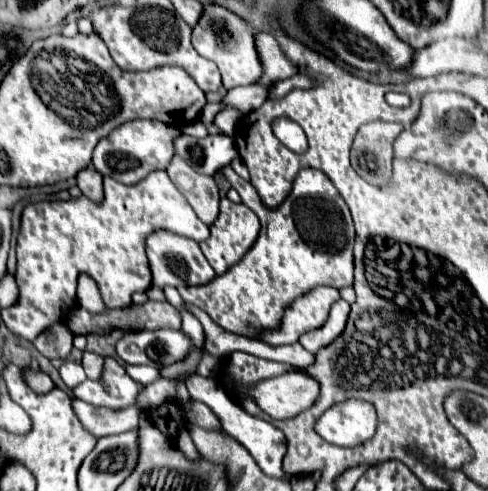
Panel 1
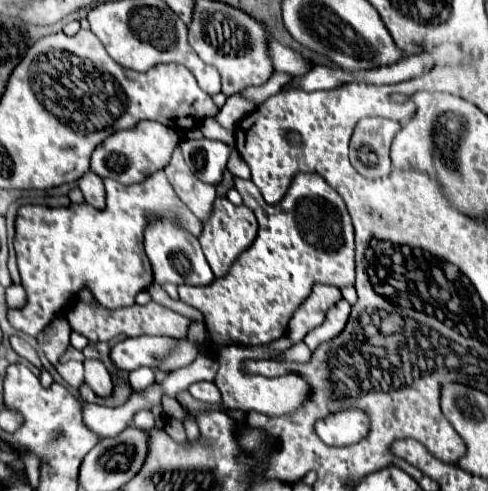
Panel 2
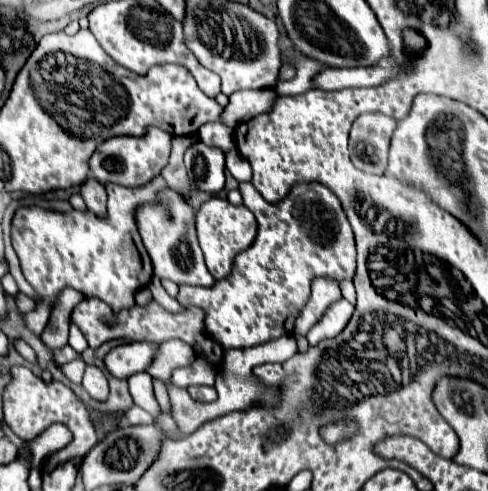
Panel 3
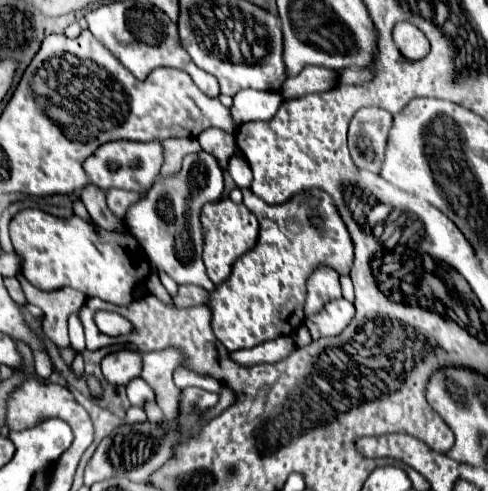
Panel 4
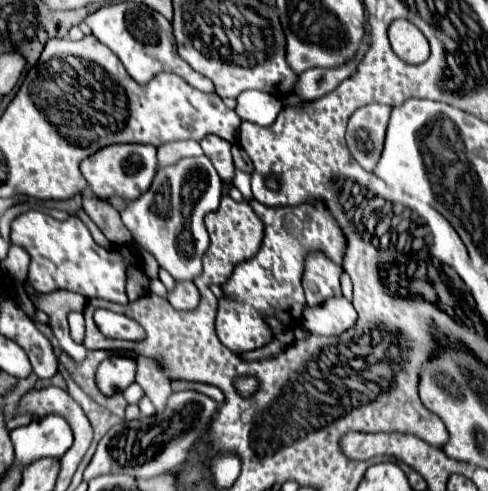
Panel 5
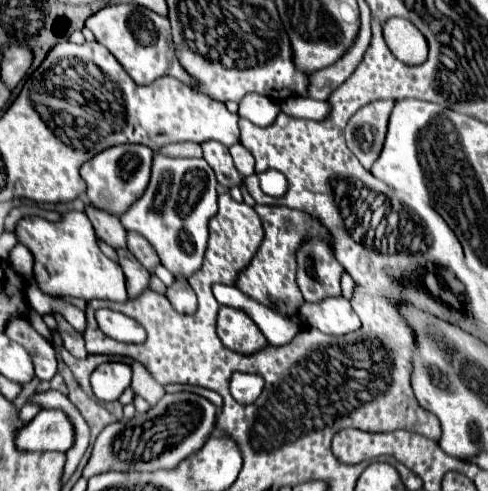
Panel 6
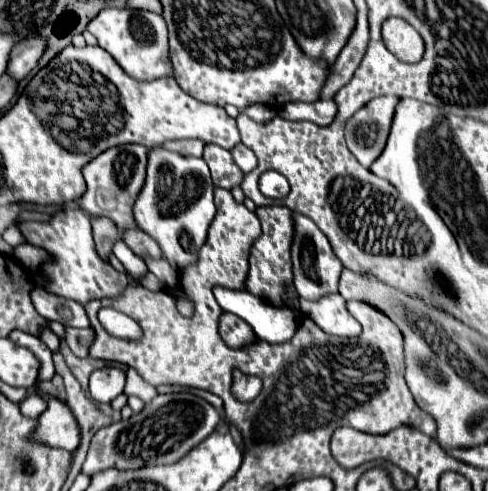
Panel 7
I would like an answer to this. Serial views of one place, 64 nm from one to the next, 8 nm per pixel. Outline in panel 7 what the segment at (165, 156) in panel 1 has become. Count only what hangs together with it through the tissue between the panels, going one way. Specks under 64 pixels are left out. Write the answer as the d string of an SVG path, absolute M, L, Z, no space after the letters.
M124 144L124 146L108 148L100 156L96 156L92 162L88 162L82 170L88 190L78 200L78 206L88 216L110 218L120 228L120 234L126 230L138 228L136 222L132 220L132 206L134 206L138 192L142 190L142 184L144 184L146 154L148 154L148 148L144 148L140 144Z

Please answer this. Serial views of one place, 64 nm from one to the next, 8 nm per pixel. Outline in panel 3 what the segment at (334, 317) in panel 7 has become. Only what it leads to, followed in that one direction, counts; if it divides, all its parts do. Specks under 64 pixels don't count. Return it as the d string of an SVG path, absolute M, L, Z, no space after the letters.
M344 298L334 302L334 304L330 304L328 310L324 312L324 316L306 334L310 346L316 346L324 338L338 336L344 330L344 326L348 324L352 312L354 312L354 306Z

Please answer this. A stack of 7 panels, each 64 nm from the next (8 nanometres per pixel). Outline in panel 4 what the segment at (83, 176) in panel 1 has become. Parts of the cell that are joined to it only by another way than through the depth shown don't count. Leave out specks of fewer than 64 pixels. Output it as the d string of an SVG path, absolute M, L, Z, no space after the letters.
M86 186L82 190L82 202L90 214L90 218L102 228L102 230L108 230L108 232L122 232L124 226L120 220L116 220L116 216L110 212L108 204L106 204L106 192L102 192L100 188L96 186Z

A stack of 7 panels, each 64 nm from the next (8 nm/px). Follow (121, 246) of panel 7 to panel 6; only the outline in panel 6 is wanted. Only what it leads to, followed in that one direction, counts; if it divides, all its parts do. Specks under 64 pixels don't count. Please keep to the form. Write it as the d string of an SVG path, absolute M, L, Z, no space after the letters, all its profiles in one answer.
M127 248L116 250L118 255L118 263L122 266L124 274L126 274L126 288L128 288L128 296L138 296L142 290L148 288L148 280L150 280L150 272L146 268L142 268L142 264L136 260Z

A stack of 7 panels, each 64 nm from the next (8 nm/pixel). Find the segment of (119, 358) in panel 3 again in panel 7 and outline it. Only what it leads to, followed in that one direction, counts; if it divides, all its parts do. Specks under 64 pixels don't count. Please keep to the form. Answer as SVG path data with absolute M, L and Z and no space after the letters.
M102 368L90 376L90 398L94 402L112 402L124 390L124 372L118 368Z

